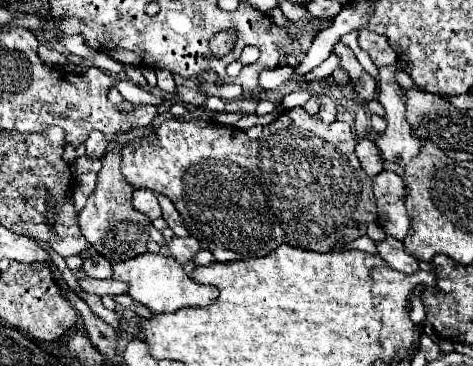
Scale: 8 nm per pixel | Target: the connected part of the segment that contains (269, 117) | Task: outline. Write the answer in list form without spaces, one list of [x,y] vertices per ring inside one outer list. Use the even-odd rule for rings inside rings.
[[[246,114],[246,116],[242,116],[240,120],[238,120],[238,128],[240,130],[248,130],[248,128],[252,128],[252,126],[256,126],[256,124],[268,124],[268,122],[272,122],[274,120],[274,114],[266,114],[266,116],[256,116],[256,114]]]

